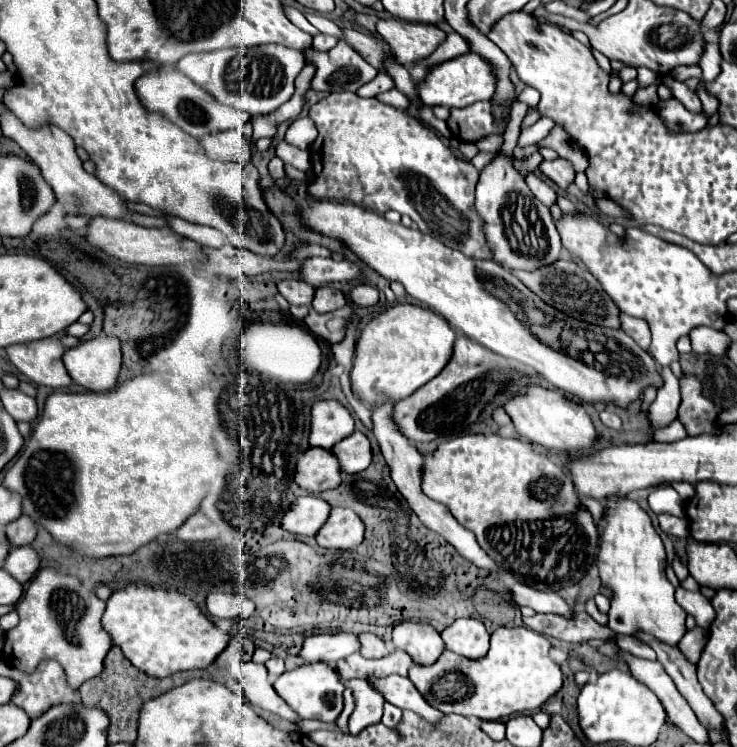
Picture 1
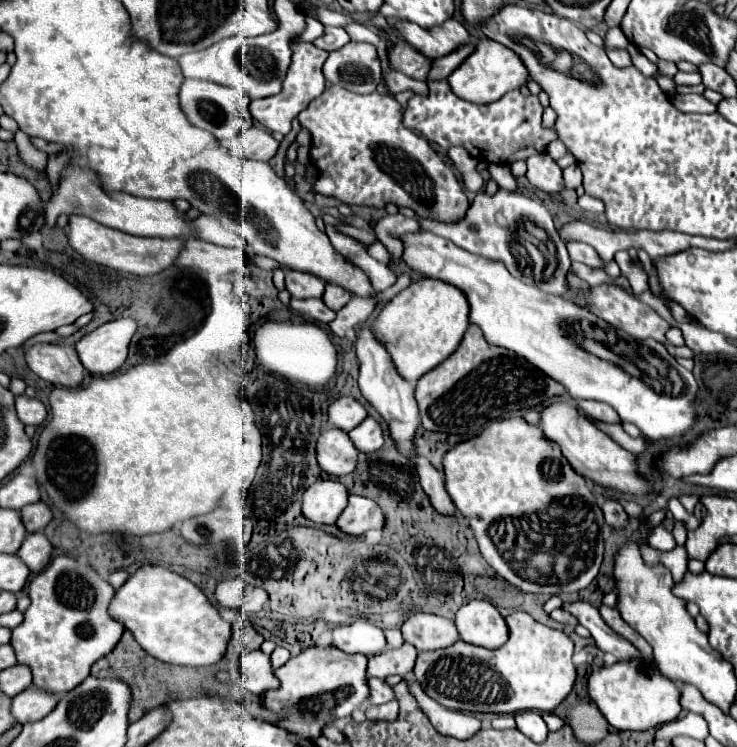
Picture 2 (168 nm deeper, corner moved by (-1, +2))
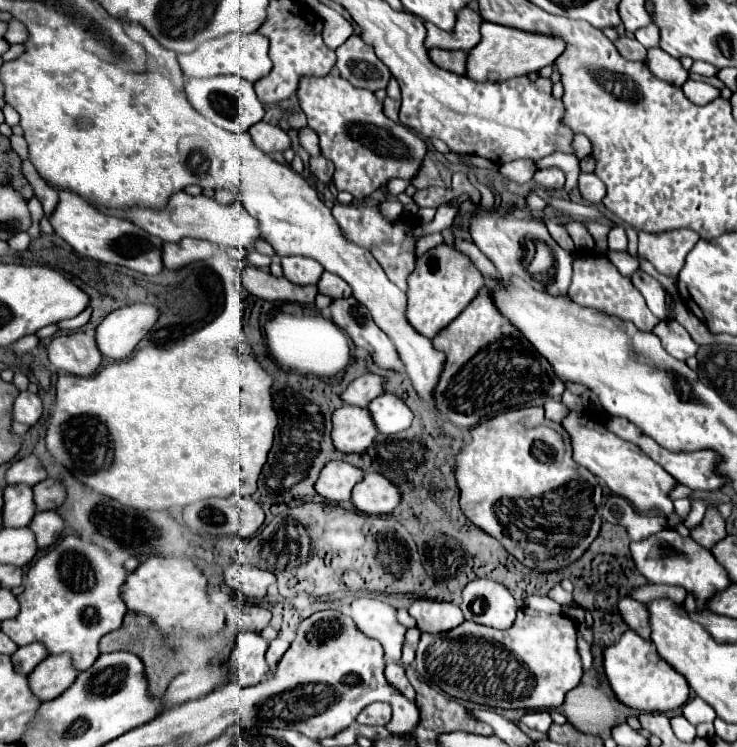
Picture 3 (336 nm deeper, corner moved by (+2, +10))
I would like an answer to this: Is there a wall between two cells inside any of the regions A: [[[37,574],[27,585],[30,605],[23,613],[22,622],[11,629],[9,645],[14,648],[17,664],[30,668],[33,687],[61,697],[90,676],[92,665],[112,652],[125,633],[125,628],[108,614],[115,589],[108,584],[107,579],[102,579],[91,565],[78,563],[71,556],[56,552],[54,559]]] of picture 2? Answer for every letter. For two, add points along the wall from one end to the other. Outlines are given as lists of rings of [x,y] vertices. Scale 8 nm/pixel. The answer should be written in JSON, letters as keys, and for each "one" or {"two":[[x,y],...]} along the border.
{"A":"one"}

